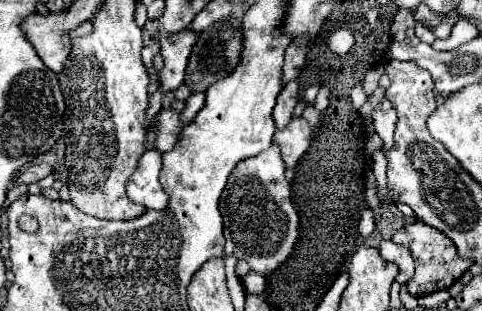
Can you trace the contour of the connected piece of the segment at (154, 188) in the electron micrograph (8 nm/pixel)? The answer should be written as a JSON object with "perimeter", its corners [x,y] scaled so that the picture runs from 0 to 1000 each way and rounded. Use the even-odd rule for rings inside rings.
{"perimeter":[[[309,482],[293,502],[288,534],[263,592],[263,630],[280,656],[317,675],[342,675],[351,662],[351,637],[330,592],[334,502],[338,495],[326,482]]]}

